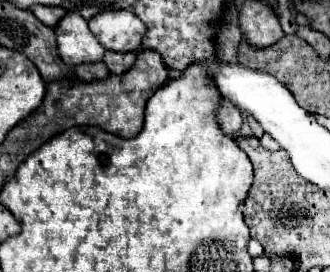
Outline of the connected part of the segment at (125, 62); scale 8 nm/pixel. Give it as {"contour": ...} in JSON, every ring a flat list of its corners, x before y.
{"contour":[[106,50,104,54,104,62,106,66,110,68,112,74,124,74,126,68,132,68,132,64,136,62,136,54,138,52,112,52,112,50]]}

